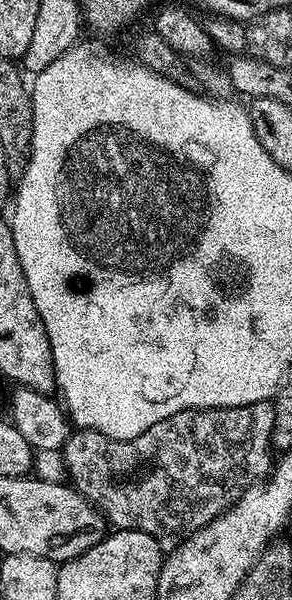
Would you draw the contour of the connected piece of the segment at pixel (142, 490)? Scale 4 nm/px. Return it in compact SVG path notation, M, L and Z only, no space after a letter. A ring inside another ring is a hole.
M248 408L188 409L187 411L179 411L175 415L163 419L163 423L155 423L155 427L143 431L143 435L139 435L130 441L116 441L107 435L99 435L99 431L77 429L76 431L70 432L68 439L65 441L65 448L63 450L65 455L65 471L68 480L78 493L82 493L84 497L105 516L106 522L108 522L110 526L116 527L118 530L138 529L144 533L152 533L154 535L162 535L161 533L181 533L180 535L191 534L195 530L203 528L207 523L214 521L220 513L225 512L234 498L254 480L253 473L249 470L252 465L255 472L263 472L262 474L264 474L266 470L274 464L275 457L272 457L269 453L241 453L241 448L248 443L249 432L253 429L253 417L249 413L252 412L250 412Z

